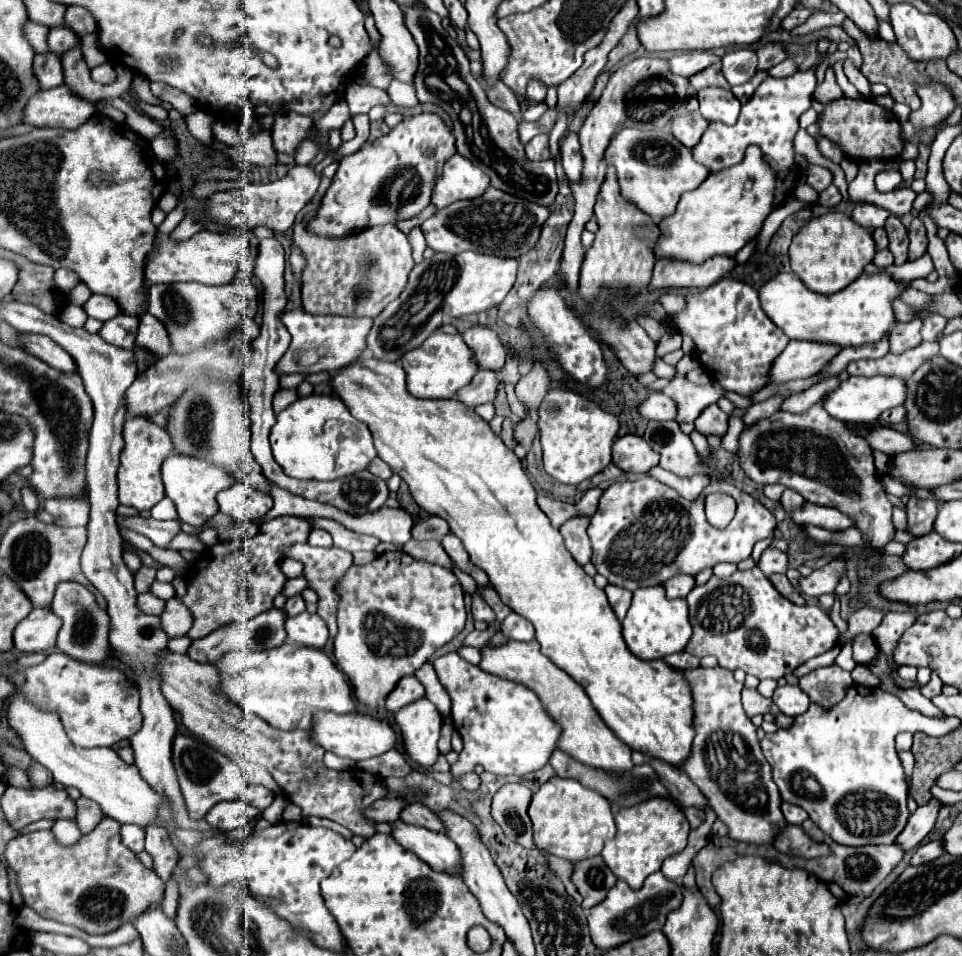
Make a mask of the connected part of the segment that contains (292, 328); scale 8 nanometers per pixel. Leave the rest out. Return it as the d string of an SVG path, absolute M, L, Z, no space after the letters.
M289 310L281 314L281 322L293 336L287 354L277 362L277 374L293 372L339 372L341 368L357 362L367 348L365 340L375 318L369 316L333 316L333 314L311 314L307 310Z

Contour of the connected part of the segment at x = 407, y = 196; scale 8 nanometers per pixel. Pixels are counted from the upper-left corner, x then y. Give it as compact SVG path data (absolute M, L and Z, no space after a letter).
M425 112L403 118L389 134L365 142L361 150L341 160L333 184L321 200L319 214L315 222L311 222L311 230L327 234L329 238L341 238L343 234L353 234L355 230L373 224L377 226L417 216L431 202L431 190L435 178L439 178L437 158L441 168L455 152L455 136L441 116Z

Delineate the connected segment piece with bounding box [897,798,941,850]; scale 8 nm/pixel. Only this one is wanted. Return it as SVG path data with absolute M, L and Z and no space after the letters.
M931 798L927 804L919 806L910 815L905 830L899 834L899 838L897 838L899 846L903 846L903 850L917 848L921 844L921 840L933 830L939 810L941 810L941 802L937 798Z

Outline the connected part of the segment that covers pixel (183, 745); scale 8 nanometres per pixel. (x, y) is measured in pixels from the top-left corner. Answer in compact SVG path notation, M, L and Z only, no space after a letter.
M177 734L173 740L173 764L179 776L179 786L183 792L183 800L189 812L189 818L201 820L205 814L223 800L237 800L239 794L247 786L247 778L239 764L229 760L225 754L217 752L209 744L195 740L185 734Z

